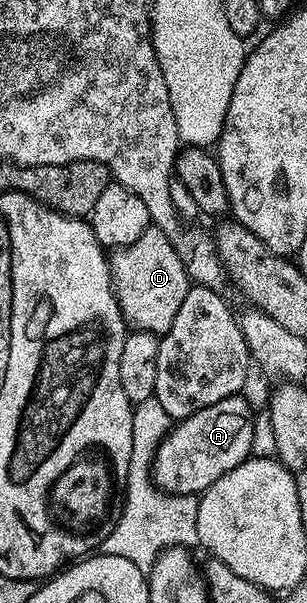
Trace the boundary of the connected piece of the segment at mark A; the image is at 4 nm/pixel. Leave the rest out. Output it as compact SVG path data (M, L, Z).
M244 395L227 397L222 403L214 403L214 407L206 407L194 415L183 418L173 424L168 437L158 447L154 462L154 481L163 492L182 497L191 497L205 493L222 475L234 471L252 453L254 439L254 409L248 406Z

